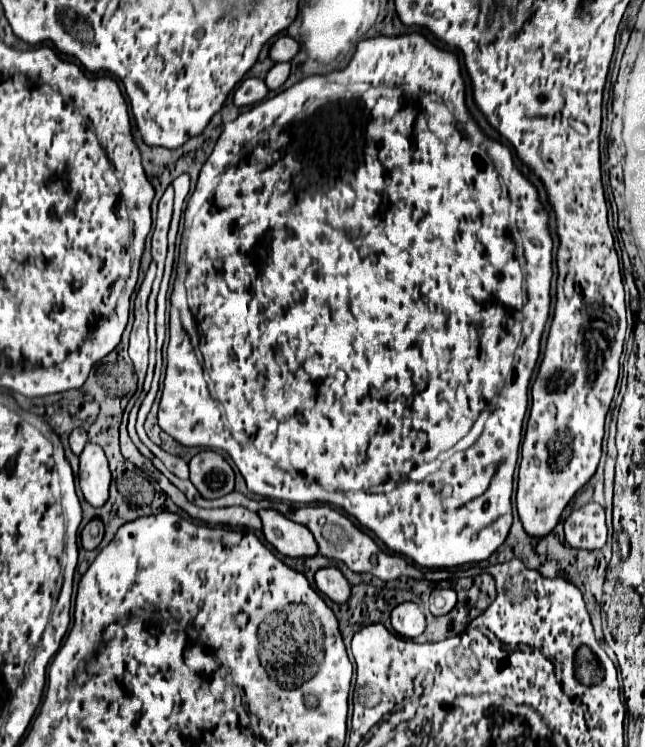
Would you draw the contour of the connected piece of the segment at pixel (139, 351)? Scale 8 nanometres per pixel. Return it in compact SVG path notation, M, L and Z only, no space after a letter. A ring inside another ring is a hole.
M154 262L150 264L146 276L144 276L144 282L138 290L138 298L134 302L134 326L132 326L132 334L130 334L130 358L134 362L134 370L136 370L136 376L138 376L138 382L144 382L144 376L146 376L146 368L148 368L148 332L146 332L146 326L148 326L148 310L146 310L146 300L150 296L150 288L152 288L152 282L154 282L154 276L156 276L156 266Z

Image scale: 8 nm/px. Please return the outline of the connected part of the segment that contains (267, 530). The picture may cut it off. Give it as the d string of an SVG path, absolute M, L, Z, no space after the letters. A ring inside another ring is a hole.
M258 510L264 538L284 556L300 558L318 554L318 546L306 526L288 520L278 510Z

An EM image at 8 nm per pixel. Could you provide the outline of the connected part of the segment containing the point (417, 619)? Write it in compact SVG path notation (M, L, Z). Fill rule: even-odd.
M402 602L392 610L392 628L404 638L416 638L426 628L426 618L418 604Z

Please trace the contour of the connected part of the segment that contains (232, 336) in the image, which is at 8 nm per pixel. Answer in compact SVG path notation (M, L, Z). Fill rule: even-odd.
M410 34L410 36L398 36L398 38L386 38L386 36L378 36L378 38L370 38L370 40L362 40L362 42L360 42L360 44L358 44L358 48L356 48L356 52L354 52L354 56L352 56L352 60L350 60L350 64L348 64L348 66L346 66L346 68L344 68L344 70L338 70L338 72L332 72L332 74L326 74L326 76L308 76L308 78L304 78L304 80L300 80L300 82L296 82L296 84L294 84L294 86L290 86L290 88L288 88L288 90L282 90L282 92L278 92L278 94L276 94L276 96L272 96L272 98L268 98L268 100L262 100L262 102L260 102L260 104L256 104L256 106L254 106L254 108L252 108L252 110L248 110L248 112L244 112L244 114L240 114L240 116L238 116L238 118L236 118L236 120L234 120L234 122L230 122L230 124L226 124L226 126L224 126L224 130L222 130L222 134L220 134L220 138L218 138L218 142L216 142L216 146L214 146L214 152L212 152L212 154L210 154L210 158L208 158L208 160L206 160L206 164L204 164L204 166L202 166L202 172L200 172L200 178L198 178L198 184L196 184L196 190L195 190L195 191L194 191L194 193L193 193L193 194L192 194L192 195L191 195L191 197L190 197L190 199L189 199L189 200L188 200L188 202L187 202L187 206L186 206L186 209L185 209L185 211L197 211L197 210L198 210L198 212L196 212L196 216L194 216L194 218L192 218L192 222L190 222L190 224L192 224L192 228L190 228L190 226L188 226L188 228L186 228L186 260L184 260L184 264L186 264L186 272L188 272L188 276L186 276L186 288L188 288L188 304L190 304L190 308L192 308L192 311L191 311L191 309L190 309L190 308L189 308L189 306L188 306L188 304L187 304L187 291L186 291L186 288L185 288L185 286L184 286L184 284L183 284L183 282L181 282L181 281L179 281L179 280L176 280L176 281L175 281L175 284L174 284L174 289L173 289L173 291L172 291L172 293L171 293L171 294L172 294L172 295L171 295L171 296L170 296L170 302L171 302L171 306L170 306L170 320L169 320L169 324L170 324L170 328L169 328L169 332L170 332L170 339L169 339L169 342L168 342L168 348L166 348L166 378L164 378L164 390L162 390L162 400L160 400L160 410L158 410L158 424L160 424L160 428L162 428L162 430L164 430L164 432L166 432L166 434L170 434L170 436L172 436L172 438L174 438L174 440L176 440L176 442L180 442L180 444L184 444L184 446L200 446L200 448L210 448L210 449L211 449L211 450L215 450L215 451L219 451L219 450L226 450L226 452L228 452L228 454L230 454L230 456L232 456L232 460L234 460L234 464L236 464L236 466L238 466L238 470L240 470L240 474L242 474L242 476L244 476L244 480L246 480L246 484L248 484L248 490L250 490L250 492L254 492L254 494L258 494L258 496L264 496L264 498L276 498L276 500L286 500L286 502L300 502L300 504L312 504L312 502L320 502L320 504L328 504L328 502L330 502L330 504L334 504L334 506L340 506L340 508L342 508L342 510L346 510L346 512L348 512L348 514L350 514L350 516L354 516L354 518L356 518L356 520L358 520L358 522L360 522L360 524L362 524L362 526L364 526L364 528L368 528L368 530L372 530L372 532L374 532L374 534L376 534L376 536L378 536L378 538L380 538L380 540L382 540L382 542L384 542L384 544L386 544L386 546L388 546L388 548L390 548L390 550L392 550L392 552L396 552L396 554L402 554L402 556L406 556L406 558L410 558L410 560L414 560L414 562L416 562L416 564L418 564L418 566L424 566L424 568L452 568L452 566L462 566L462 564L470 564L470 562L482 562L482 560L486 560L486 558L488 558L488 556L490 556L490 554L492 554L492 553L493 553L493 552L494 552L494 550L496 550L496 548L498 548L498 546L500 546L500 544L502 544L502 542L504 542L504 540L506 540L506 536L508 536L508 530L510 530L510 526L512 526L512 502L510 502L510 498L512 498L512 480L514 480L514 468L516 468L516 460L518 460L518 457L519 457L519 451L520 451L520 432L522 432L522 424L524 424L524 416L526 416L526 406L528 406L528 384L530 384L530 378L532 378L532 372L534 372L534 368L536 368L536 360L538 360L538 352L540 352L540 338L542 338L542 332L544 332L544 324L546 324L546 320L548 320L548 314L550 314L550 280L552 280L552 238L550 238L550 232L548 232L548 226L546 226L546 222L548 222L548 214L546 214L546 209L545 209L545 208L544 208L544 206L543 206L543 205L542 205L542 204L541 204L541 202L540 202L540 201L539 201L539 196L538 196L538 192L537 192L537 190L536 190L536 188L535 188L535 187L534 187L534 186L533 186L533 185L532 185L532 184L531 184L531 183L530 183L530 181L529 181L529 180L528 180L528 179L527 179L527 177L525 177L525 176L522 176L522 174L520 174L520 170L518 170L518 168L516 168L516 166L514 166L514 160L512 160L512 154L510 154L510 148L508 148L508 146L504 146L504 144L502 144L502 142L496 142L496 140L490 140L490 138L486 138L486 136L484 136L484 134L482 134L482 131L481 131L481 129L480 129L480 127L479 127L479 126L478 126L478 125L477 125L477 123L476 123L476 122L475 122L475 120L474 120L474 118L473 118L473 117L472 117L472 116L470 116L470 114L468 114L468 110L466 110L466 106L464 106L464 80L462 80L462 74L460 74L460 64L458 64L458 58L456 58L456 54L452 54L452 52L446 52L446 50L438 50L438 48L436 48L436 46L432 46L432 44L430 44L430 42L428 42L428 40L426 40L426 38L424 38L424 36L422 36L422 34ZM472 140L475 140L475 141L478 141L478 142L479 142L479 143L480 143L480 148L481 148L481 149L482 149L482 150L480 150L480 148L478 148L478 146L476 146L476 144L474 144L474 142L472 142ZM510 166L512 166L512 170L506 170L506 172L512 172L512 174L506 174L506 176L504 176L504 178L502 178L502 170L500 170L500 168L510 168ZM198 350L200 350L200 352L202 352L202 356L204 356L204 364L206 364L206 370L210 370L210 382L207 382L207 380L206 380L206 378L205 378L205 374L204 374L204 370L203 370L203 366L202 366L202 363L201 363L201 361L200 361L200 360L199 360L199 358L198 358L198 356L197 356L197 354L199 354L199 353L198 353ZM454 444L456 444L456 445L455 445L455 447L456 447L456 446L457 446L457 447L459 447L459 448L458 448L458 449L457 449L457 450L455 450L455 451L457 451L457 452L459 452L459 451L465 451L465 450L466 450L466 452L460 452L460 454L454 454L454 458L456 458L456 460L458 460L458 462L460 462L460 464L462 464L462 466L476 466L476 468L478 468L478 470L480 470L480 472L482 472L482 474L486 474L486 476L488 476L488 478L492 478L492 474L494 474L494 482L490 482L490 486L488 486L488 488L486 488L486 494L482 494L482 496L478 496L478 498L474 498L474 500L468 500L468 502L466 502L466 504L462 504L462 506L458 506L458 494L456 494L456 492L454 492L454 496L450 496L450 497L449 497L449 498L446 498L446 496L444 496L444 490L440 490L440 484L416 484L416 482L420 482L420 481L423 481L423 480L424 480L424 479L425 479L425 478L426 478L426 476L428 476L428 475L429 475L429 473L433 473L433 472L435 472L435 471L436 471L436 470L438 470L438 469L439 469L439 468L440 468L440 465L436 465L436 459L437 459L437 457L438 457L438 454L440 454L440 452L444 452L444 450L448 450L448 448L452 448L452 446L454 446Z

